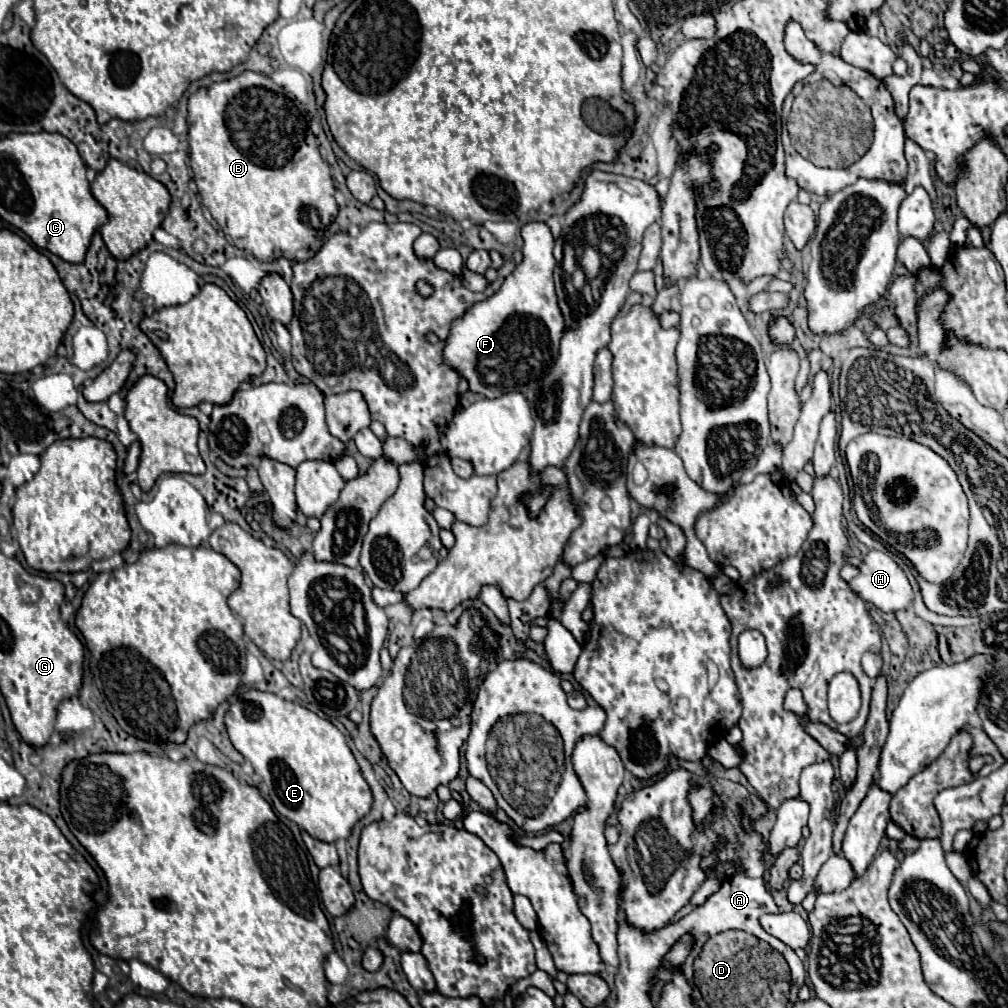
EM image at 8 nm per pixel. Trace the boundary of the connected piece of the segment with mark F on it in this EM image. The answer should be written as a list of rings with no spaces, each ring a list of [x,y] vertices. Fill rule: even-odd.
[[[542,222],[526,224],[522,228],[522,238],[522,264],[516,266],[516,270],[504,280],[502,288],[492,298],[474,304],[466,316],[454,320],[444,348],[446,364],[462,372],[470,384],[470,392],[486,398],[536,388],[552,370],[558,358],[560,338],[566,328],[552,282],[552,270],[556,266],[552,256],[554,238],[548,226]]]

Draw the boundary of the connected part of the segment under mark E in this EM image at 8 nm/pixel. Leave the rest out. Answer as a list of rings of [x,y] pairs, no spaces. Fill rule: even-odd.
[[[248,690],[226,714],[234,748],[264,778],[272,806],[322,842],[348,838],[354,824],[372,808],[372,790],[350,752],[344,734],[308,708],[272,692]]]

